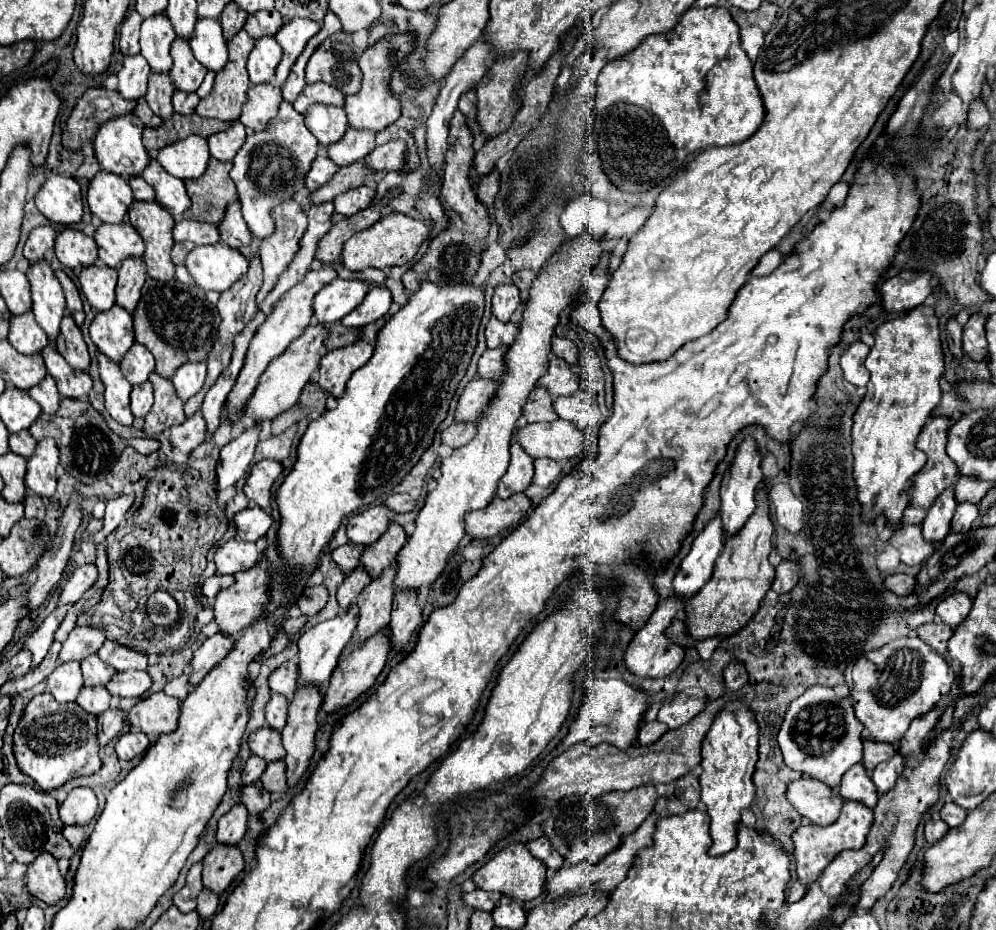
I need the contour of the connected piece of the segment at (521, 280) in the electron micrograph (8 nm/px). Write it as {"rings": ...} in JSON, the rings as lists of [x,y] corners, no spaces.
{"rings":[[[516,271],[512,275],[512,283],[520,289],[520,297],[522,297],[522,303],[528,301],[528,289],[532,285],[532,281],[536,279],[536,273],[534,271]]]}

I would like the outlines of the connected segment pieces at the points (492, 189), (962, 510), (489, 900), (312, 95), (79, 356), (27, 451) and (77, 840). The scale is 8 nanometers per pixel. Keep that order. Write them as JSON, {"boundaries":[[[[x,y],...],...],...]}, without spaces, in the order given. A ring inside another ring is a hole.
{"boundaries":[[[[492,171],[486,177],[482,177],[478,181],[478,187],[476,187],[478,199],[482,203],[494,203],[496,195],[498,195],[498,185],[500,185],[500,173],[498,171]]],[[[960,503],[954,517],[952,517],[952,531],[954,533],[968,533],[974,519],[978,517],[978,507],[972,503]]],[[[472,891],[472,893],[464,893],[464,901],[472,907],[472,909],[482,909],[482,911],[492,911],[498,903],[502,895],[496,891]]],[[[312,83],[312,85],[306,85],[304,91],[298,95],[298,99],[294,101],[294,109],[298,113],[304,113],[310,105],[314,103],[324,103],[324,105],[338,105],[342,107],[344,105],[344,95],[340,93],[340,89],[328,85],[328,83]]],[[[70,315],[62,317],[60,333],[56,337],[56,349],[74,369],[88,369],[90,355],[78,325],[72,321]]],[[[26,429],[20,431],[20,433],[10,433],[8,435],[8,445],[10,445],[12,453],[22,455],[22,457],[30,457],[32,449],[36,449],[36,441]]],[[[64,825],[64,835],[68,839],[68,843],[78,849],[80,843],[84,841],[84,827],[82,825]]]]}

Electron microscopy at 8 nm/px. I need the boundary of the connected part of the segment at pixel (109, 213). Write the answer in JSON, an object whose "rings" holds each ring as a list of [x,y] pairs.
{"rings":[[[98,171],[86,191],[88,207],[104,223],[122,223],[128,213],[128,205],[134,201],[128,181],[116,173]]]}

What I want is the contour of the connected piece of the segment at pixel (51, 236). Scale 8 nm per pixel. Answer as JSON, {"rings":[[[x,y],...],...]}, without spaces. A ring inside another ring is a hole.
{"rings":[[[50,225],[34,227],[34,229],[30,231],[30,235],[28,235],[26,245],[24,245],[24,257],[26,257],[30,263],[36,263],[38,259],[44,259],[44,253],[46,253],[48,249],[52,249],[54,239],[56,239],[54,227],[50,227]]]}

